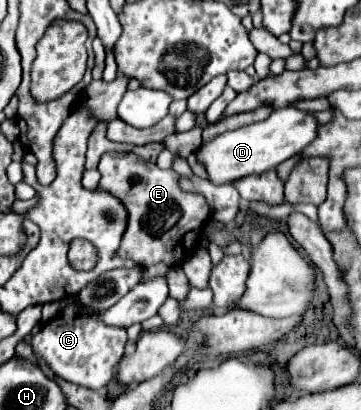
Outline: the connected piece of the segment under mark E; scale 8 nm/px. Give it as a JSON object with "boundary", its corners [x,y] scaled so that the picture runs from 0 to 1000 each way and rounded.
{"boundary":[[[296,371],[274,395],[285,444],[274,459],[324,478],[357,512],[352,566],[335,585],[324,622],[363,632],[385,649],[418,649],[435,639],[501,644],[529,615],[551,566],[579,532],[579,502],[557,473],[529,473],[496,459],[496,424],[485,415],[446,415],[374,376]]]}

